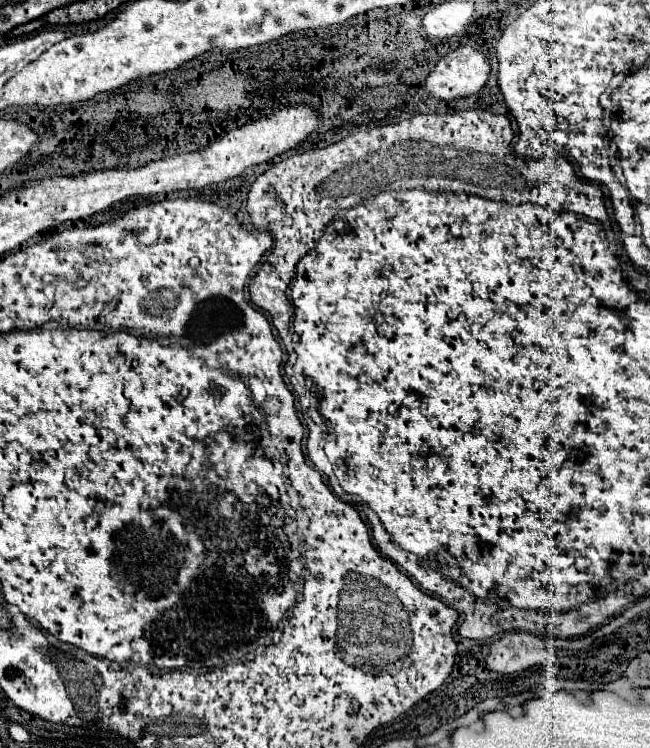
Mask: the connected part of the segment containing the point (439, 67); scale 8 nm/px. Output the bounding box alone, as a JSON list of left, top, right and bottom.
[424,45,490,101]

